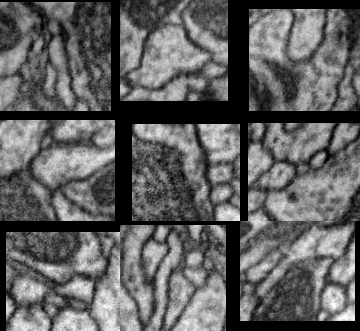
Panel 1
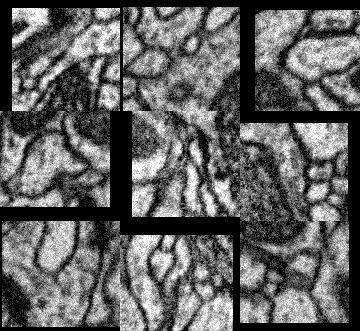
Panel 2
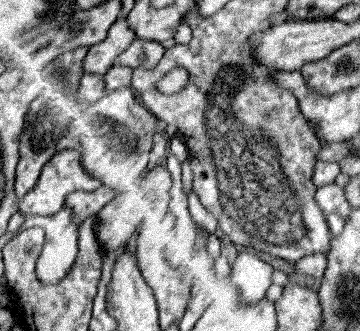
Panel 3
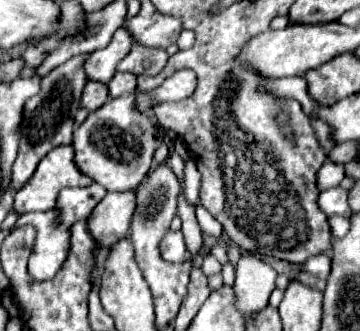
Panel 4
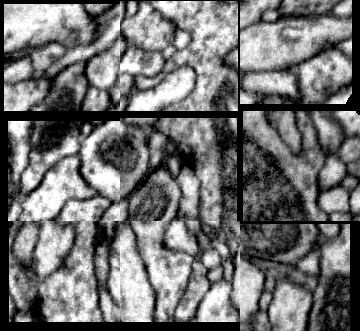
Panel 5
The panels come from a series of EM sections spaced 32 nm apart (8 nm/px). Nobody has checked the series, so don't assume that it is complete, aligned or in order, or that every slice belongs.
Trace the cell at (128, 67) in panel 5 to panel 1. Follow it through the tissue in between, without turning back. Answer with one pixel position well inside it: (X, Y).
(282, 173)

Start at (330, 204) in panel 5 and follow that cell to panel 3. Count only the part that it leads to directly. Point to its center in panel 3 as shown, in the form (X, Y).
(332, 199)

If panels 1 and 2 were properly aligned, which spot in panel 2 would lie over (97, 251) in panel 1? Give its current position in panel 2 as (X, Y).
(319, 232)

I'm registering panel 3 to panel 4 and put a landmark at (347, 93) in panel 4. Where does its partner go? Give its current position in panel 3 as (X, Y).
(343, 88)

